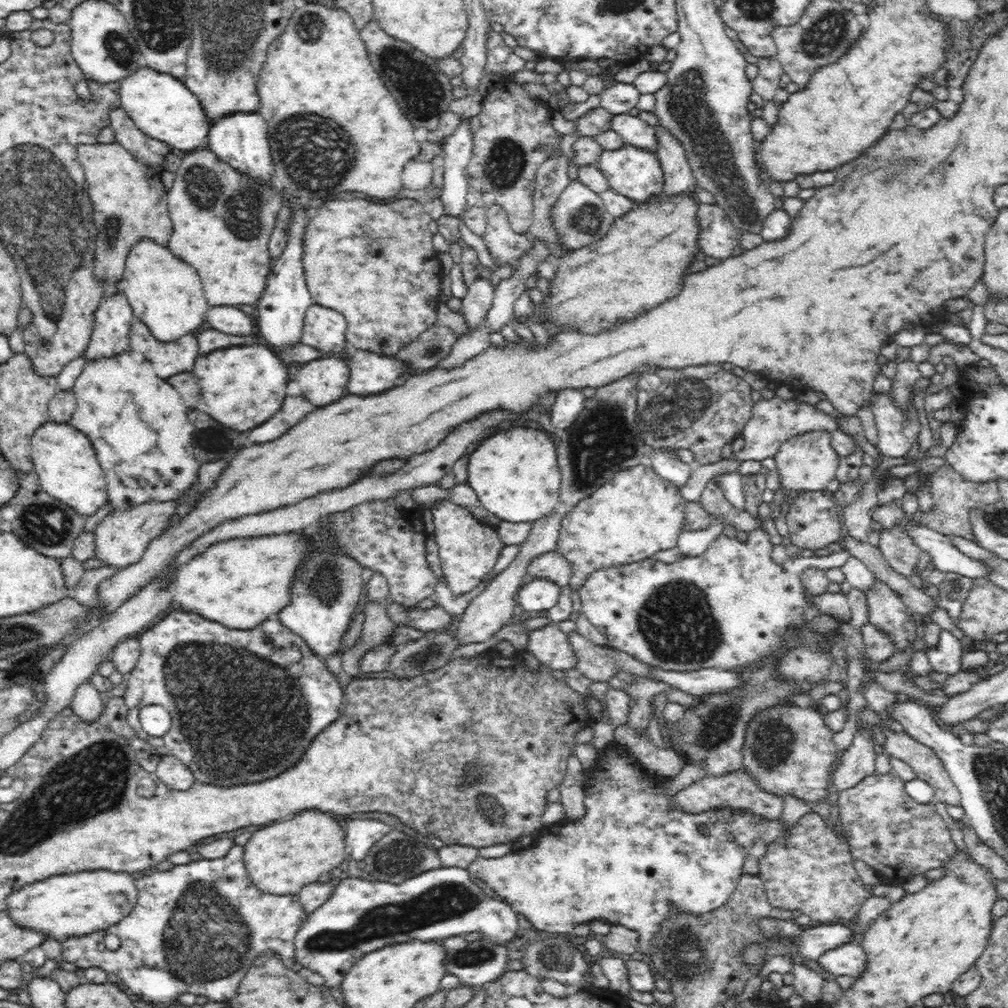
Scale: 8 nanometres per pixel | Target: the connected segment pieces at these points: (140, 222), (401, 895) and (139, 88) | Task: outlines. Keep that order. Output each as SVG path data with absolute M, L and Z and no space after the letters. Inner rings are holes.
M116 141L108 144L80 144L77 148L81 173L85 175L88 196L96 208L96 268L101 280L122 280L125 260L138 238L148 237L167 246L173 224L168 215L166 190L162 185L163 168L155 168L128 152Z
M442 867L415 877L410 876L401 883L346 878L333 888L328 900L311 912L298 928L295 936L296 962L302 964L303 968L323 976L328 988L338 987L344 975L362 956L384 947L408 943L414 939L422 943L431 943L432 940L439 941L476 931L482 932L483 938L492 939L498 946L504 947L506 942L516 937L518 929L518 915L515 909L505 901L490 898L479 885L474 883L474 878L466 869Z
M142 66L119 83L121 107L144 134L163 140L178 154L208 144L210 124L207 113L204 112L199 96L179 77Z

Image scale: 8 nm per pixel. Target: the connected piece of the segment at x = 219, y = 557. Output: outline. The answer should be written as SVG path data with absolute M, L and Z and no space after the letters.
M296 532L288 536L270 534L216 542L179 568L174 576L172 598L184 610L196 612L225 627L256 628L288 604L288 584L292 584L296 560L302 560L306 550L306 542L300 540Z

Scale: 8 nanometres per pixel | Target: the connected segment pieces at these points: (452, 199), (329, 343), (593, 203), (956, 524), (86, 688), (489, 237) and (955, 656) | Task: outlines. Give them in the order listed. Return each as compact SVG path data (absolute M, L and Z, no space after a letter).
M461 118L453 134L444 138L444 173L438 183L437 193L443 204L444 214L464 218L468 203L468 172L473 150L473 136L469 129L468 118Z
M312 304L305 313L301 342L322 351L324 356L341 358L347 342L344 336L346 326L348 324L340 312Z
M576 179L570 181L558 196L556 204L550 210L550 219L558 231L559 240L571 251L594 245L609 236L608 230L612 228L614 220L605 209L602 197Z
M946 464L938 468L930 478L930 492L934 506L931 510L918 513L917 521L932 530L954 537L960 536L975 541L972 521L969 520L969 512L976 507L983 507L1001 500L997 483L973 483L958 474L950 465Z
M86 682L76 689L71 700L71 709L82 720L96 721L102 715L107 697L92 683Z
M497 204L488 211L487 227L482 241L490 252L495 264L510 264L518 269L525 255L530 255L533 242L522 234L516 234L508 220L507 213Z
M949 631L940 633L940 640L934 648L927 650L927 657L935 672L956 674L961 670L962 648L964 643Z

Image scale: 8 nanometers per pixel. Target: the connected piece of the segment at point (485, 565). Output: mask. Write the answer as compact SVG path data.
M444 499L431 506L434 515L434 540L438 544L438 555L445 582L456 596L474 590L484 576L494 568L500 550L505 546L494 527L474 518L466 508Z

